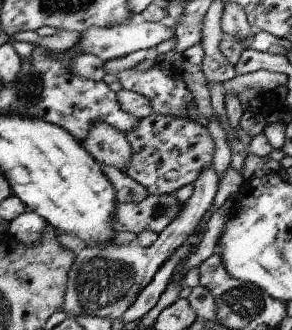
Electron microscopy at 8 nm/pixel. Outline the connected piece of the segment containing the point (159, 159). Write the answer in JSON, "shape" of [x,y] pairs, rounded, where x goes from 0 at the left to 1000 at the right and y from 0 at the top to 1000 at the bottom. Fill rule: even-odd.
{"shape":[[[517,342],[425,412],[445,445],[445,485],[421,521],[476,552],[510,588],[548,594],[606,579],[640,555],[658,558],[692,512],[723,503],[729,424],[709,388],[661,361]]]}

